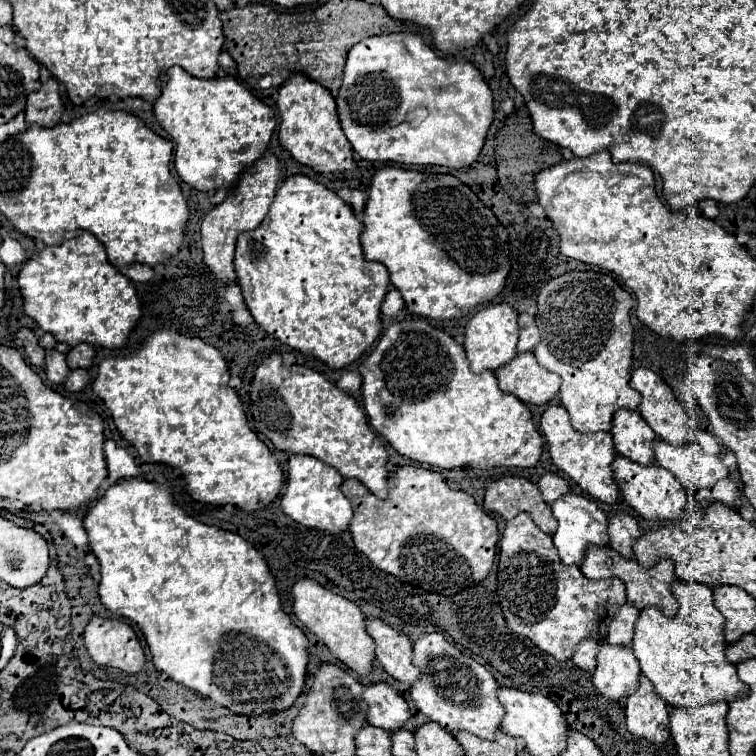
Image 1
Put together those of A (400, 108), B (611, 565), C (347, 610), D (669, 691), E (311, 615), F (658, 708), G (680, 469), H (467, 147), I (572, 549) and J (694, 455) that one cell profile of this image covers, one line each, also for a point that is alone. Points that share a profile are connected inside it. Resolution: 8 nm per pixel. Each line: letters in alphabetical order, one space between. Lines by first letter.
A H
B
C E
D
F
G J
I

